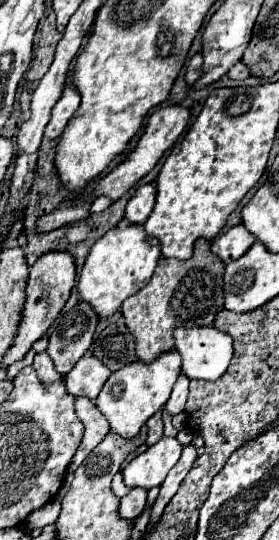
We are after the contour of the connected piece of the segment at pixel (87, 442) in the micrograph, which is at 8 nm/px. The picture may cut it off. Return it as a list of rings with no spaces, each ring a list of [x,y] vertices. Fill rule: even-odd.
[[[79,396],[75,400],[75,412],[77,412],[79,420],[85,424],[85,434],[75,452],[75,458],[71,458],[69,472],[75,472],[75,468],[85,460],[85,456],[109,434],[107,418],[95,408],[95,404],[87,396]]]

